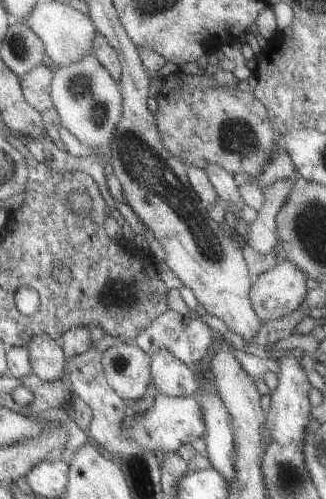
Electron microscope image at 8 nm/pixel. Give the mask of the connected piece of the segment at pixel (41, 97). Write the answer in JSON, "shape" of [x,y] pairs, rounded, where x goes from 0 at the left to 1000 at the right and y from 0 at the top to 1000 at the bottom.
{"shape":[[[135,126],[120,128],[61,158],[77,198],[120,222],[166,214],[153,188],[153,170],[166,142]]]}

